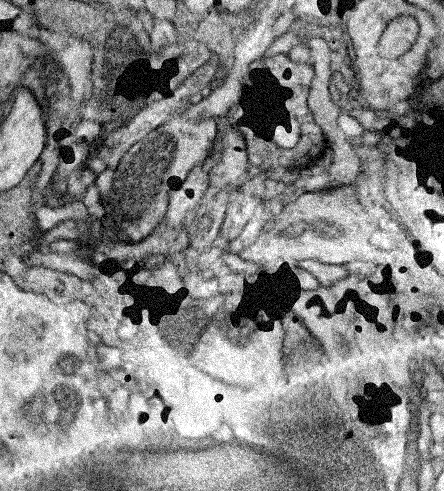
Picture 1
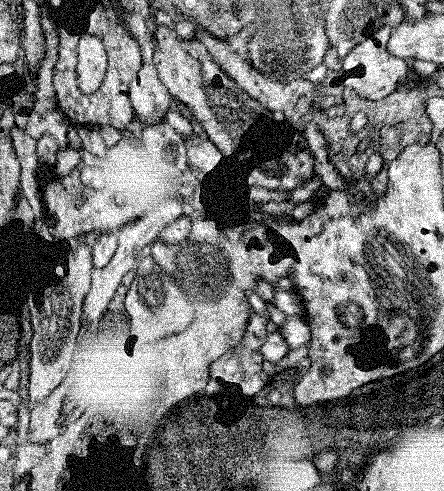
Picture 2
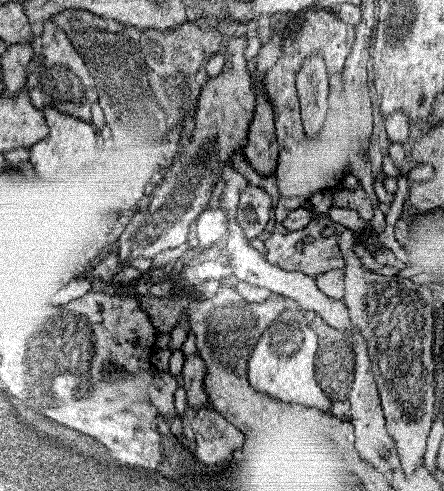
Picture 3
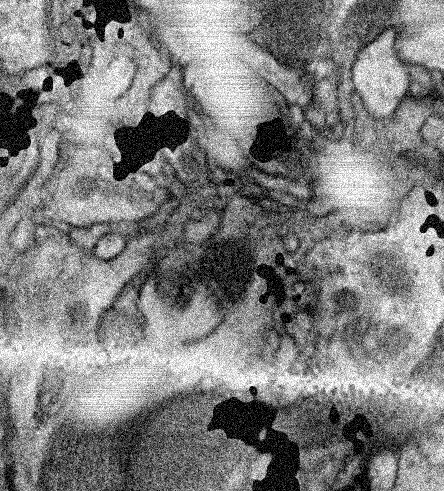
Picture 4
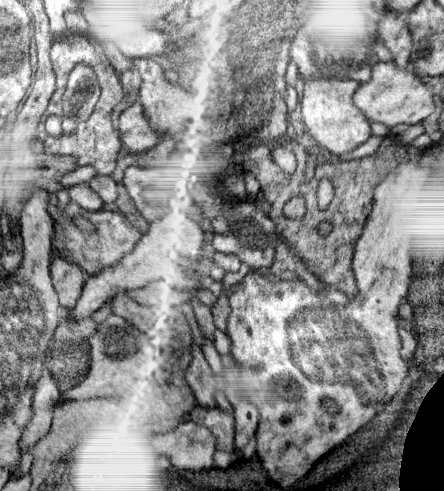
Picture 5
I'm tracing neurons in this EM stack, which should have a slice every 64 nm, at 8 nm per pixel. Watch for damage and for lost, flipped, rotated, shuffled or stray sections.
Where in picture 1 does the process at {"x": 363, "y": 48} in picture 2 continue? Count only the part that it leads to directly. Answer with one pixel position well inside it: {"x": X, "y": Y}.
{"x": 16, "y": 147}

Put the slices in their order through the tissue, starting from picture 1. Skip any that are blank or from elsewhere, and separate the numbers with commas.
1, 4, 2, 3, 5

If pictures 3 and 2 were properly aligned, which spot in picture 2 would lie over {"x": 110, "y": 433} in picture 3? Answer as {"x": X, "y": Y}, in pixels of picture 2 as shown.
{"x": 350, "y": 377}

